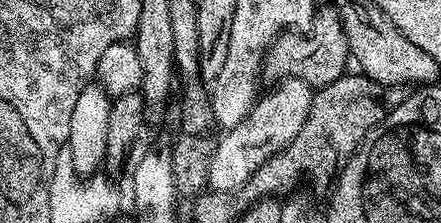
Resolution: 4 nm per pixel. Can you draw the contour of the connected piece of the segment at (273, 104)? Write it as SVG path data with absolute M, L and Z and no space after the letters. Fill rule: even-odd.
M296 77L282 78L281 84L272 93L264 92L249 111L249 115L237 127L226 130L215 142L213 163L209 163L208 186L217 193L234 193L265 164L270 157L277 155L301 131L309 115L312 86Z

